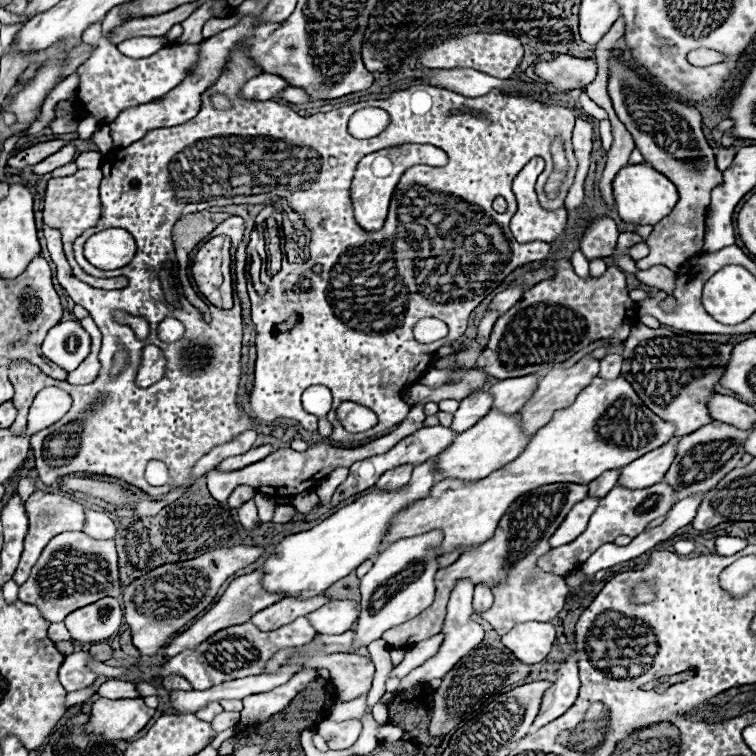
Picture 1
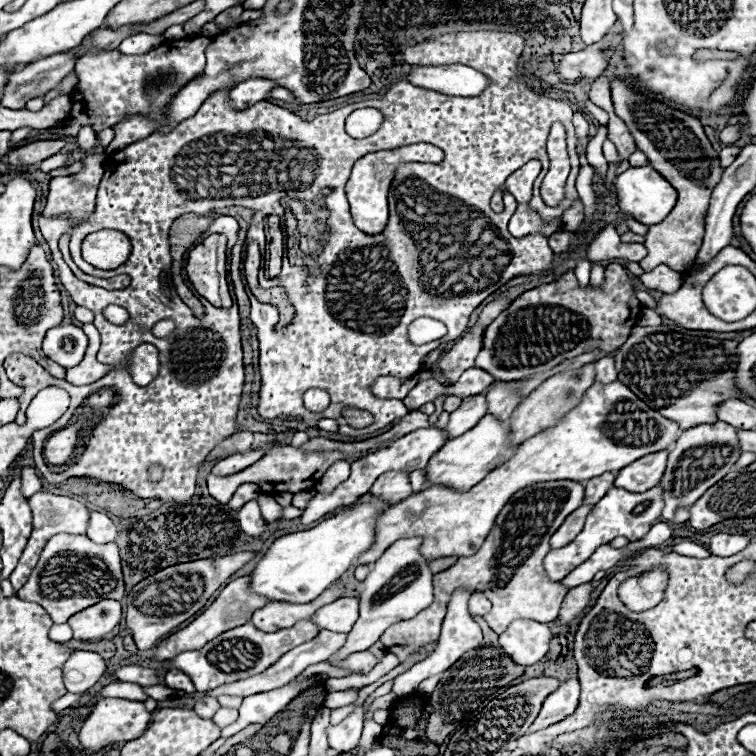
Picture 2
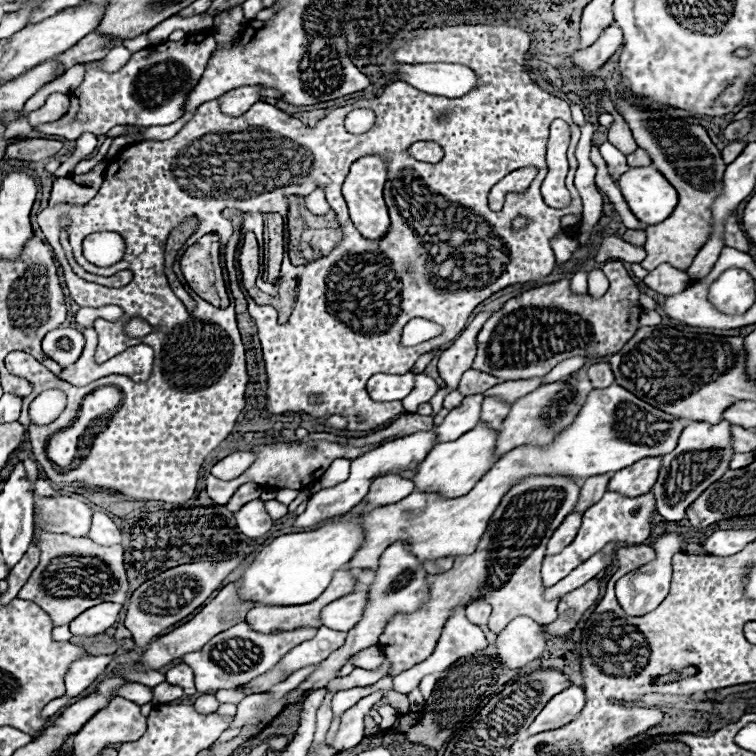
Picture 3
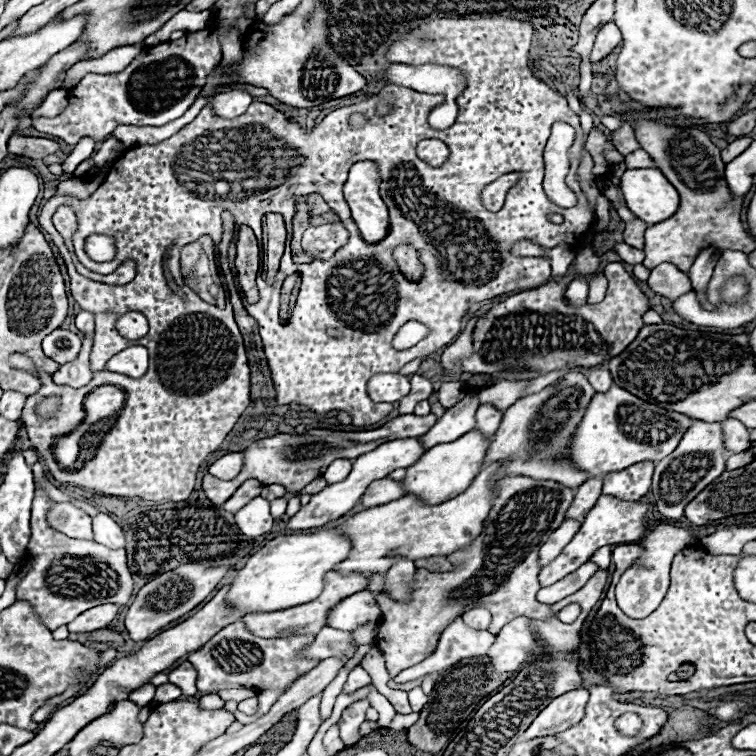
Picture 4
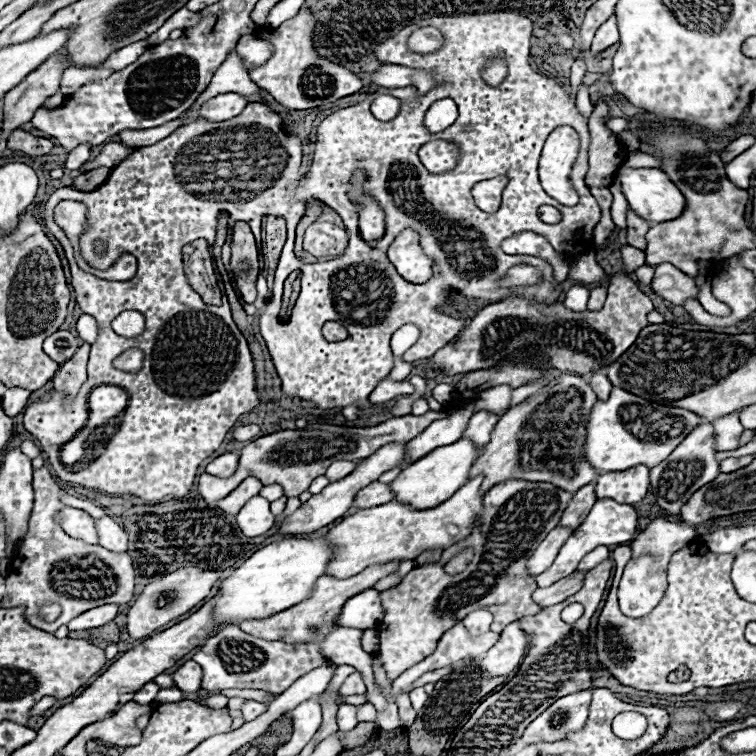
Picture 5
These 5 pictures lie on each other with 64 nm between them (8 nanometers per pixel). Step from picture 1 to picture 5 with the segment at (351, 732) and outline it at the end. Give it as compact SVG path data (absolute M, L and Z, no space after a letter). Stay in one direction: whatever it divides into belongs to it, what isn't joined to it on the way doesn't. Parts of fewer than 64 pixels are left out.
M342 704L340 710L338 710L338 724L340 724L340 730L342 732L348 732L352 730L358 720L356 720L356 712L358 712L359 706L350 706L350 704Z

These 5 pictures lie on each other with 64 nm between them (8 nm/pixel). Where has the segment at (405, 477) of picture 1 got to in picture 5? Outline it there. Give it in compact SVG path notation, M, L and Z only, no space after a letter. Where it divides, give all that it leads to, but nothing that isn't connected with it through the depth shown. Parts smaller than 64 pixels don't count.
M372 482L368 486L364 486L362 490L358 490L356 498L354 498L354 506L356 508L372 508L372 506L380 506L388 500L392 500L392 492L388 488L388 484L382 482Z

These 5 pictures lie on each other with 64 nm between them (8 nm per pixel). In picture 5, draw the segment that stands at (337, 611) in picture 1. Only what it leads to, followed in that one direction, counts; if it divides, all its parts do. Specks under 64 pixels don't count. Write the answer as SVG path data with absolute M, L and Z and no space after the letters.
M368 588L356 596L352 596L338 618L340 626L346 628L360 628L360 630L368 630L368 628L376 628L384 618L384 608L380 602L380 592L374 588Z

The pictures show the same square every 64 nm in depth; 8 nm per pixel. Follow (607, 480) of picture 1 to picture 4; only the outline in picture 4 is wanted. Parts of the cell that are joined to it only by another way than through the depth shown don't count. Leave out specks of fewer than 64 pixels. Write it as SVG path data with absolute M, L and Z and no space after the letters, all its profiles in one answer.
M602 478L586 480L576 492L576 498L574 498L574 502L570 504L570 508L566 512L566 520L584 522L584 516L588 514L592 504L596 504L600 494L602 494Z

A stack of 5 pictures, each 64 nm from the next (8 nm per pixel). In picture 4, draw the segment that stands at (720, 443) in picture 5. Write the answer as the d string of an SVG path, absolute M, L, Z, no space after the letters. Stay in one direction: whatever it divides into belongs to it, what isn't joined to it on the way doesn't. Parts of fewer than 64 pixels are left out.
M736 418L722 420L722 436L724 436L724 448L730 452L744 452L750 446L748 428L740 424Z

